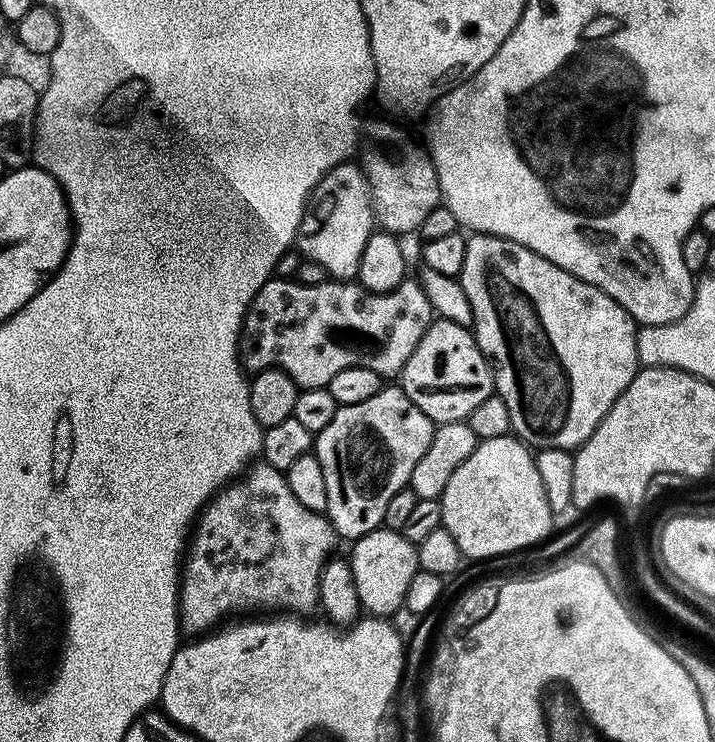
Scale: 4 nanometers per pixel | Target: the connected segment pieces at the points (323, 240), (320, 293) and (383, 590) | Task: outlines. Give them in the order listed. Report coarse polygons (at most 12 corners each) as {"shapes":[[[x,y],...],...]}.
{"shapes":[[[356,162],[312,191],[294,248],[305,261],[362,258],[376,227]],[[273,278],[240,331],[249,373],[298,389],[340,370],[399,377],[432,325],[432,297],[405,278]],[[381,526],[351,548],[361,609],[404,607],[420,566],[403,531]]]}

